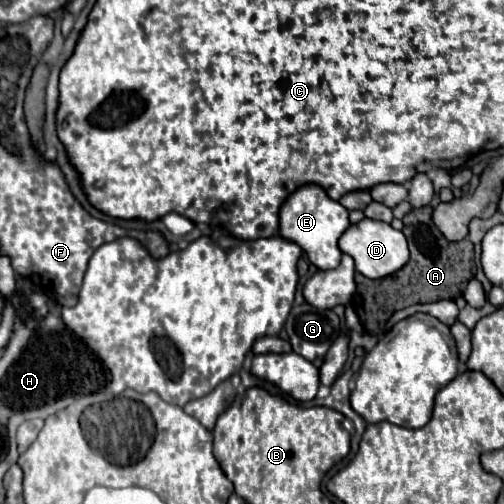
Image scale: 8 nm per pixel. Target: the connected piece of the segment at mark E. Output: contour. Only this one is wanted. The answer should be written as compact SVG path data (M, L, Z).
M305 185L299 187L281 207L281 225L279 225L279 235L297 243L309 257L313 265L319 269L333 269L341 261L341 249L337 245L339 237L343 231L351 225L349 223L349 211L341 207L339 201L329 199L329 195L317 187L317 185Z

